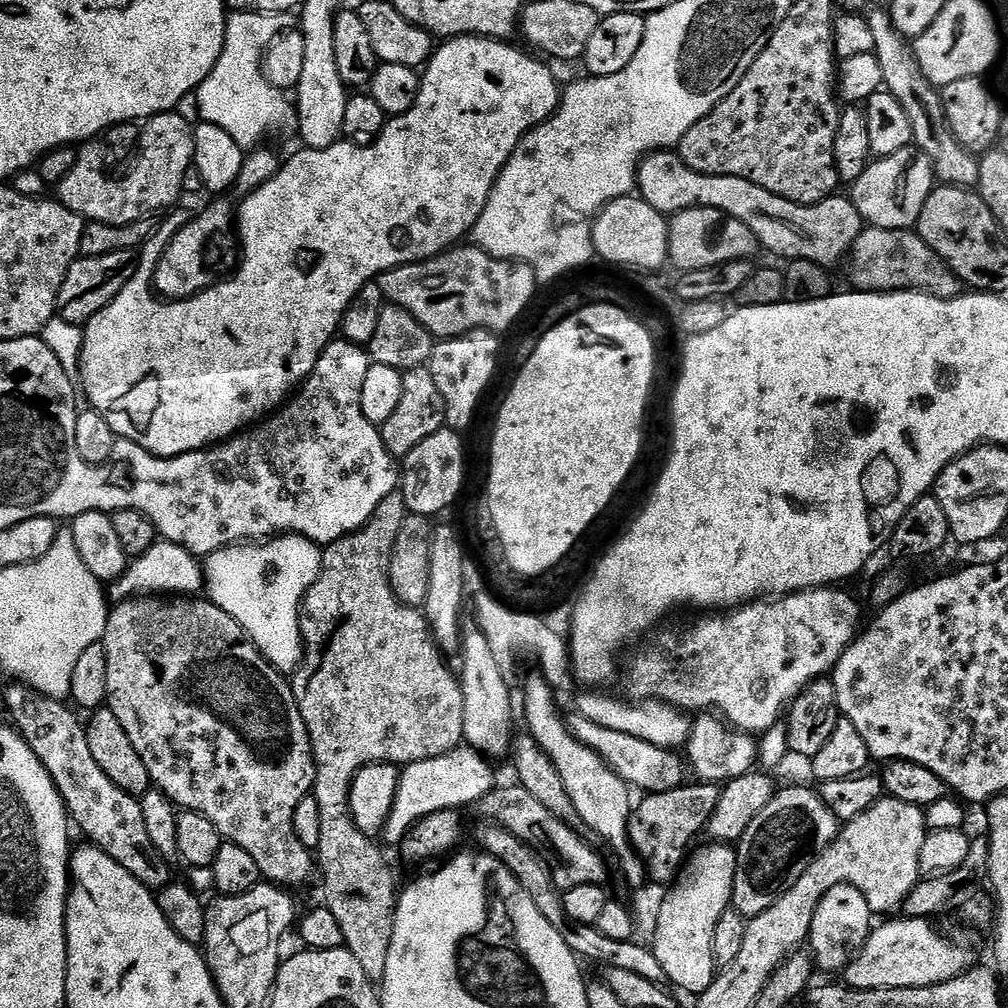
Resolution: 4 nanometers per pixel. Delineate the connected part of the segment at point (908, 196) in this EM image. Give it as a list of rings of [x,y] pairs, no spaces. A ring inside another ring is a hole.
[[[907,148],[873,161],[862,178],[851,187],[850,198],[865,223],[871,227],[906,230],[915,225],[935,182],[935,172],[929,159],[923,152]]]

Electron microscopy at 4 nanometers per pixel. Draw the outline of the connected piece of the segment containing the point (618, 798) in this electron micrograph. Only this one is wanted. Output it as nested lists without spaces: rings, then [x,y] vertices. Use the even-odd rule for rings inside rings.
[[[535,674],[524,684],[524,720],[528,723],[527,735],[536,739],[536,745],[542,749],[554,762],[558,774],[562,774],[562,782],[566,786],[566,794],[570,794],[570,802],[574,802],[574,810],[578,810],[578,818],[582,818],[584,828],[601,836],[610,847],[616,851],[620,859],[620,870],[624,874],[624,880],[632,888],[640,888],[648,880],[648,869],[644,867],[643,861],[636,855],[628,838],[628,819],[632,816],[634,807],[633,789],[618,774],[610,770],[610,766],[590,746],[586,746],[581,740],[576,739],[572,733],[569,721],[560,717],[560,708],[556,705],[557,693],[544,680],[540,674]]]

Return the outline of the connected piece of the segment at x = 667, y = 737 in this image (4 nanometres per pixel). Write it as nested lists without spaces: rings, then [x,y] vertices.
[[[584,690],[576,700],[575,711],[581,716],[590,718],[590,722],[598,726],[606,726],[606,730],[618,730],[622,734],[631,734],[642,742],[650,742],[650,746],[680,750],[687,745],[688,735],[692,733],[692,720],[681,709],[673,704],[663,704],[660,700],[646,700],[622,704],[612,696]]]

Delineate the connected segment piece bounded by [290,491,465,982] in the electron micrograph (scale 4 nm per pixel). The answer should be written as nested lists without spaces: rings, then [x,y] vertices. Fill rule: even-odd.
[[[399,491],[391,492],[390,495],[370,514],[370,518],[357,532],[351,532],[343,536],[338,542],[327,545],[322,552],[322,571],[314,586],[304,595],[300,605],[300,639],[304,649],[304,658],[296,671],[291,673],[290,687],[296,705],[302,716],[302,722],[308,731],[308,737],[312,743],[312,759],[316,762],[316,787],[314,795],[318,802],[318,810],[322,816],[322,836],[318,846],[314,849],[318,857],[318,872],[324,875],[324,900],[323,903],[334,914],[339,929],[342,930],[344,947],[358,961],[358,966],[366,970],[366,974],[373,982],[383,981],[386,974],[386,958],[390,958],[390,942],[392,941],[392,927],[396,917],[396,901],[398,899],[398,884],[384,861],[384,856],[375,848],[373,841],[352,820],[348,812],[348,788],[352,785],[352,777],[358,770],[362,770],[371,764],[394,764],[407,766],[414,762],[422,762],[426,758],[438,758],[442,754],[450,754],[450,750],[461,747],[465,743],[464,738],[464,703],[462,702],[462,690],[457,673],[448,669],[445,653],[432,635],[432,629],[428,626],[428,617],[423,611],[408,608],[394,594],[394,590],[388,581],[388,567],[390,566],[390,554],[394,550],[394,538],[398,538],[398,530],[402,530],[402,522],[410,515],[406,502],[400,496]]]

